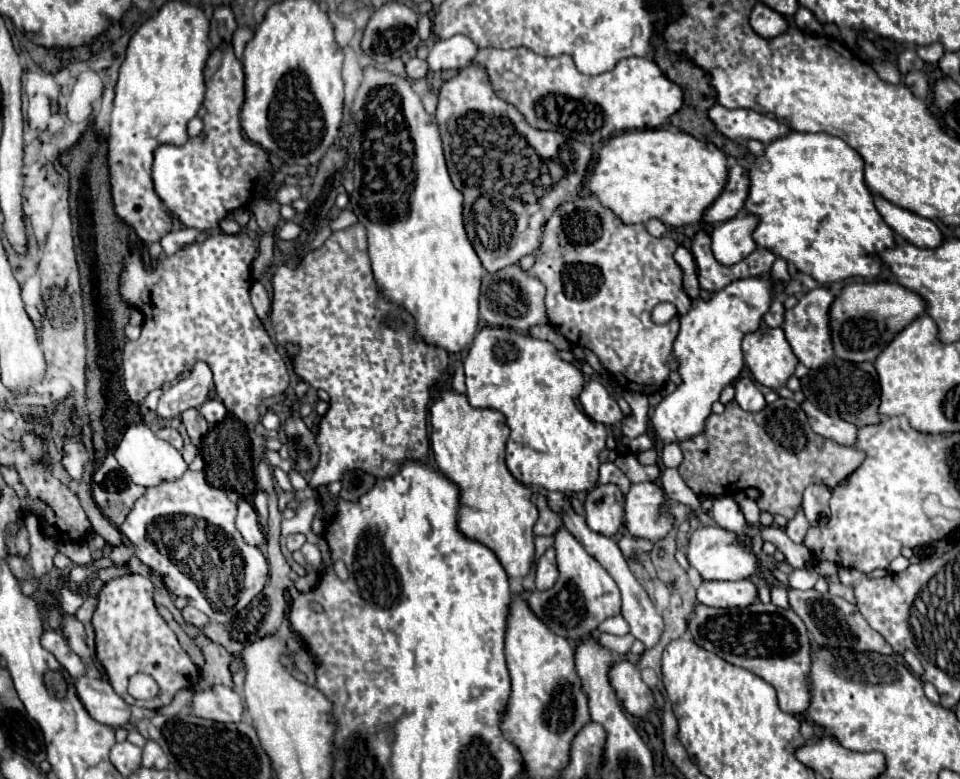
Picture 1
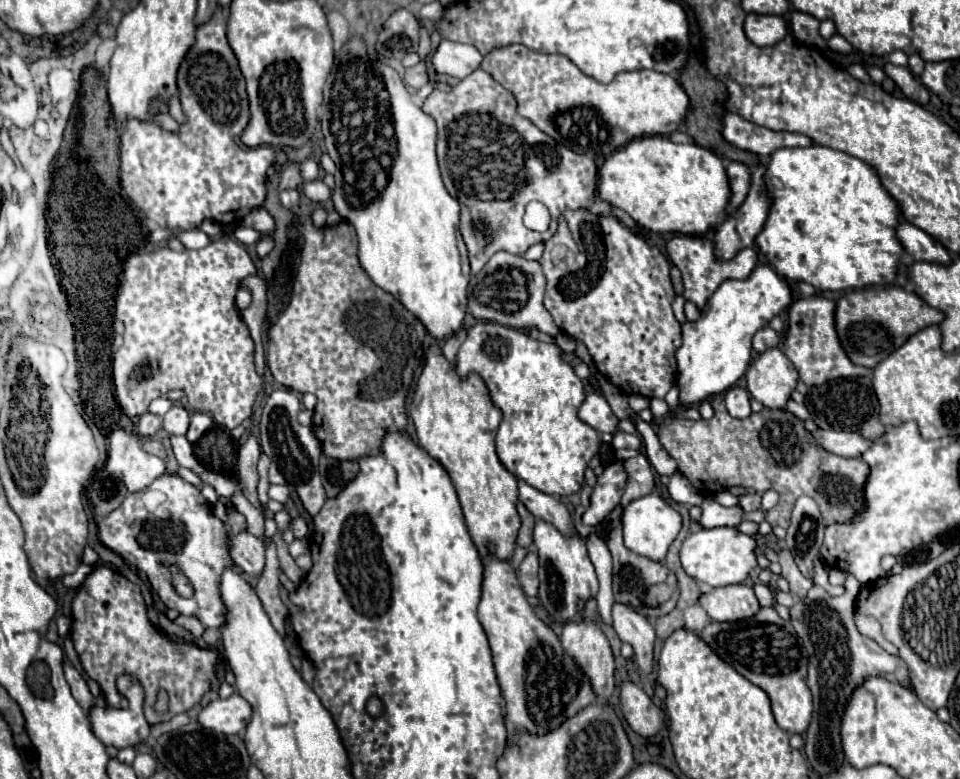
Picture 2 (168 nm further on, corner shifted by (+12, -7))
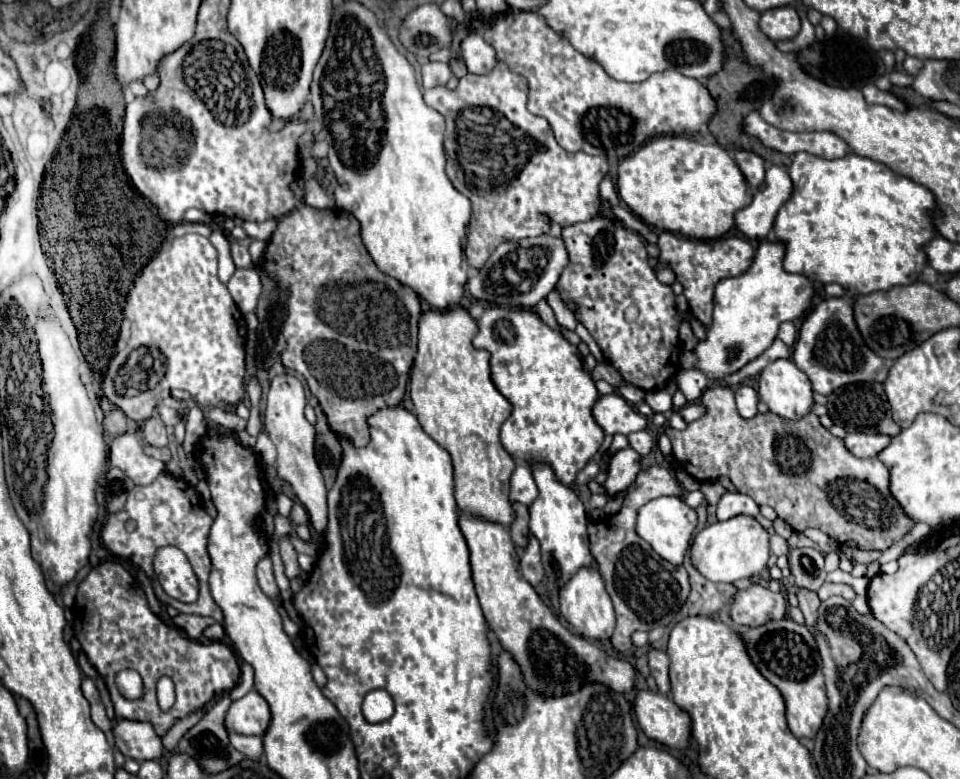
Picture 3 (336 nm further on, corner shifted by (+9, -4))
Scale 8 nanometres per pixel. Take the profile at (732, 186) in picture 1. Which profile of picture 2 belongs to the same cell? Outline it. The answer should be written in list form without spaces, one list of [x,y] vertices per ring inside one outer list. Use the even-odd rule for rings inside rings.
[[[732,161],[726,167],[726,171],[728,171],[728,179],[730,179],[730,189],[732,189],[728,213],[732,213],[734,209],[738,209],[744,203],[744,197],[748,195],[748,189],[750,189],[750,169],[744,163]]]

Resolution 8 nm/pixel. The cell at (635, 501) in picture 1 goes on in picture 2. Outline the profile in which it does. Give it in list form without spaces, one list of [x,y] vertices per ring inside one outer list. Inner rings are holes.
[[[650,493],[642,499],[632,501],[626,509],[624,509],[624,517],[622,517],[622,525],[624,525],[624,545],[638,553],[644,555],[652,561],[664,563],[666,553],[670,549],[670,545],[674,543],[674,539],[678,537],[680,529],[682,529],[682,517],[676,509],[672,509],[668,505],[666,499],[662,499],[658,493]]]

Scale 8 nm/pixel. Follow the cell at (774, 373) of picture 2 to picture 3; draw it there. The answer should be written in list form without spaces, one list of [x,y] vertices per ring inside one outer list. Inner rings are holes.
[[[789,358],[773,360],[761,370],[757,394],[773,414],[789,420],[799,420],[813,406],[811,380]]]

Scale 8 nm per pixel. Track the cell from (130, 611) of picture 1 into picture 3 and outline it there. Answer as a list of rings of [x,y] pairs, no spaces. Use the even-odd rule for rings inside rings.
[[[103,561],[87,574],[77,588],[75,614],[75,636],[89,662],[105,678],[115,704],[115,716],[147,720],[159,736],[163,736],[177,718],[203,708],[217,692],[231,690],[239,680],[239,664],[231,648],[221,642],[201,644],[165,626],[151,612],[139,582],[117,562]],[[123,668],[135,668],[141,674],[145,684],[141,700],[121,698],[115,686],[115,674]],[[161,676],[169,676],[177,690],[177,700],[169,712],[161,712],[155,698],[155,684]]]

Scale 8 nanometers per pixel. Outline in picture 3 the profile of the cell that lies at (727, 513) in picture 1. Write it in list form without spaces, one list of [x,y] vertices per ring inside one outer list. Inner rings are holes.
[[[725,492],[723,498],[717,504],[717,520],[729,520],[733,516],[753,516],[761,520],[763,516],[759,514],[759,506],[745,494],[739,492]]]

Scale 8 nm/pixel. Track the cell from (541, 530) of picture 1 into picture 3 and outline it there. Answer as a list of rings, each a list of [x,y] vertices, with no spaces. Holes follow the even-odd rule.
[[[513,502],[513,510],[515,510],[517,518],[511,524],[511,528],[509,528],[511,540],[513,540],[515,546],[525,548],[527,542],[529,542],[529,508],[519,504],[519,502]]]

